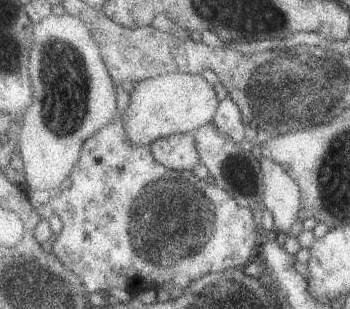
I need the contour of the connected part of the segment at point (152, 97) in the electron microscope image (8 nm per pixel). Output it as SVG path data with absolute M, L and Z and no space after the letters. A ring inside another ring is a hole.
M168 73L138 82L128 108L117 115L126 124L126 136L132 146L151 146L160 138L194 133L201 126L212 123L219 105L216 90L202 75Z

